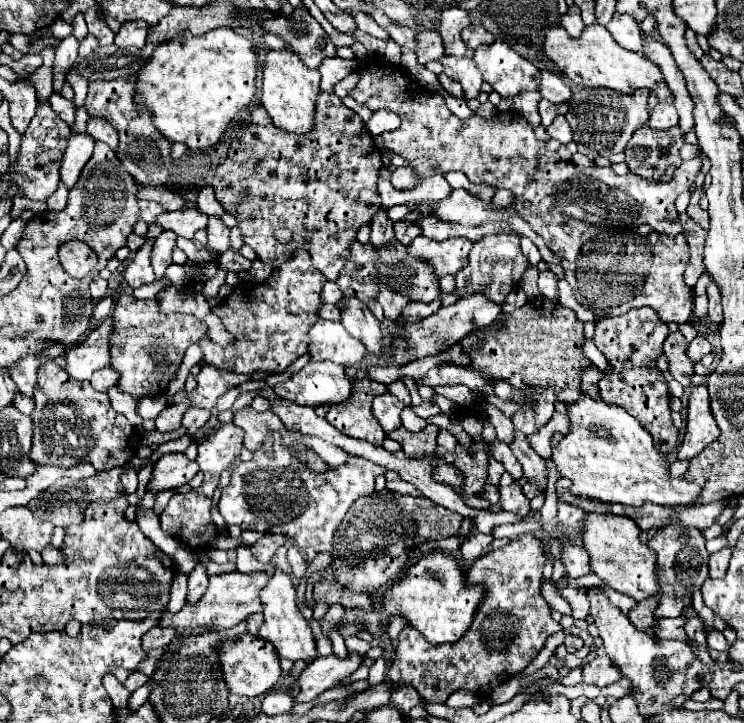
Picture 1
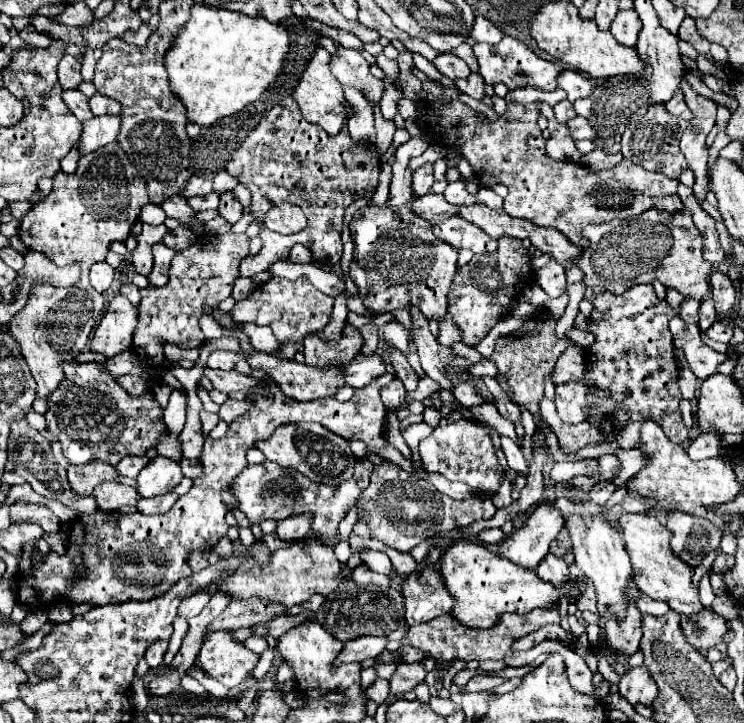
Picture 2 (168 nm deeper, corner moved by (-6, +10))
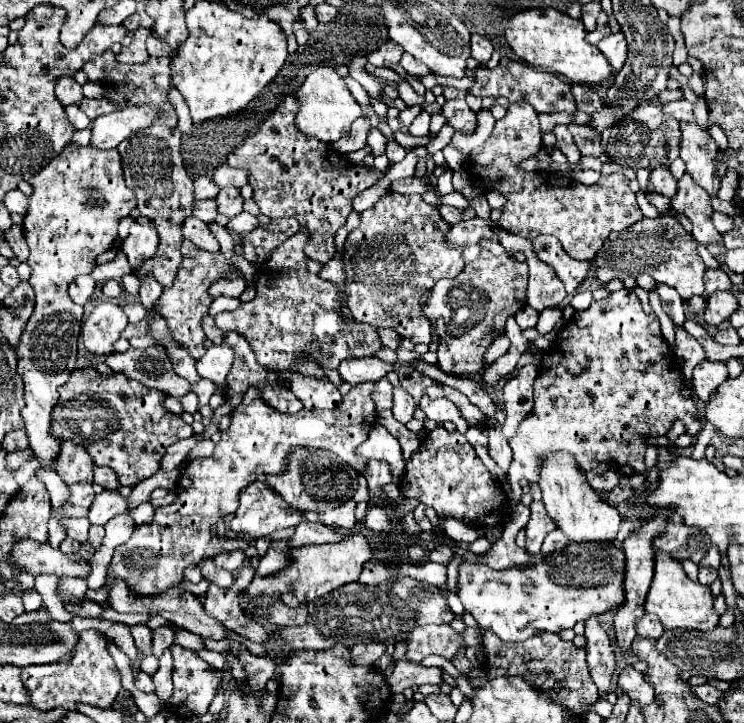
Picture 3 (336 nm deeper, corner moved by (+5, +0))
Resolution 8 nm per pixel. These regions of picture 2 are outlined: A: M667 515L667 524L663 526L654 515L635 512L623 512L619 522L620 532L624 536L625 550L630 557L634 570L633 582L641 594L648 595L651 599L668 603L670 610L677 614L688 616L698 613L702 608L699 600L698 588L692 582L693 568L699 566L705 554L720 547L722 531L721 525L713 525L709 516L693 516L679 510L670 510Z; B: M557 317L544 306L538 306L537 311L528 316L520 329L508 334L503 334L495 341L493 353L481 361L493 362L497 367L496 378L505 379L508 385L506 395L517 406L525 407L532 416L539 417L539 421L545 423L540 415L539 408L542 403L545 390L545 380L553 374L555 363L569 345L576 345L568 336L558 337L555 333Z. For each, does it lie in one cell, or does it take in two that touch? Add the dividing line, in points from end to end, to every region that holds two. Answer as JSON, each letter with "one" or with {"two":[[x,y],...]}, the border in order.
{"A":{"two":[[666,525],[671,534],[669,539],[671,550],[692,568]]},"B":"one"}

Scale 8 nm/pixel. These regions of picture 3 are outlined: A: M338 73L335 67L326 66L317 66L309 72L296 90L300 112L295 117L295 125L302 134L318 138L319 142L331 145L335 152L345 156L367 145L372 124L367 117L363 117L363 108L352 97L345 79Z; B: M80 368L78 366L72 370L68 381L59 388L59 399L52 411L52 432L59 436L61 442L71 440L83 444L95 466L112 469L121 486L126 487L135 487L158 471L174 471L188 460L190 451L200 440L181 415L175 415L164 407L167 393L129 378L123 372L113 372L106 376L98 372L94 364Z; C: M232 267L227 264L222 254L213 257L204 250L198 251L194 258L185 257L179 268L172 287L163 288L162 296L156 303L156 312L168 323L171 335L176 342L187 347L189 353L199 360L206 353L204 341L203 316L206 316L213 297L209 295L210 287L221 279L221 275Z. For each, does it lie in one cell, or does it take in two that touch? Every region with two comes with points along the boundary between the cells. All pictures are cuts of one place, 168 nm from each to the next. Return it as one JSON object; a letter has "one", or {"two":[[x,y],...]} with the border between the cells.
{"A":{"two":[[362,116],[359,116],[350,125],[350,130],[346,135],[330,144]]},"B":{"two":[[195,434],[174,442],[161,456],[158,470]]},"C":"one"}

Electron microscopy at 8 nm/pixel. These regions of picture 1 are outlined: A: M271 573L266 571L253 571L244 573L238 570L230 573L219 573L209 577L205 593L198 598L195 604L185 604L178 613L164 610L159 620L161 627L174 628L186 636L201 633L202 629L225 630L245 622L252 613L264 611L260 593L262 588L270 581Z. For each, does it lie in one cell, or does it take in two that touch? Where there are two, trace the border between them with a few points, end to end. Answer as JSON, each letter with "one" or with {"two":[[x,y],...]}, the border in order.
{"A":"one"}

